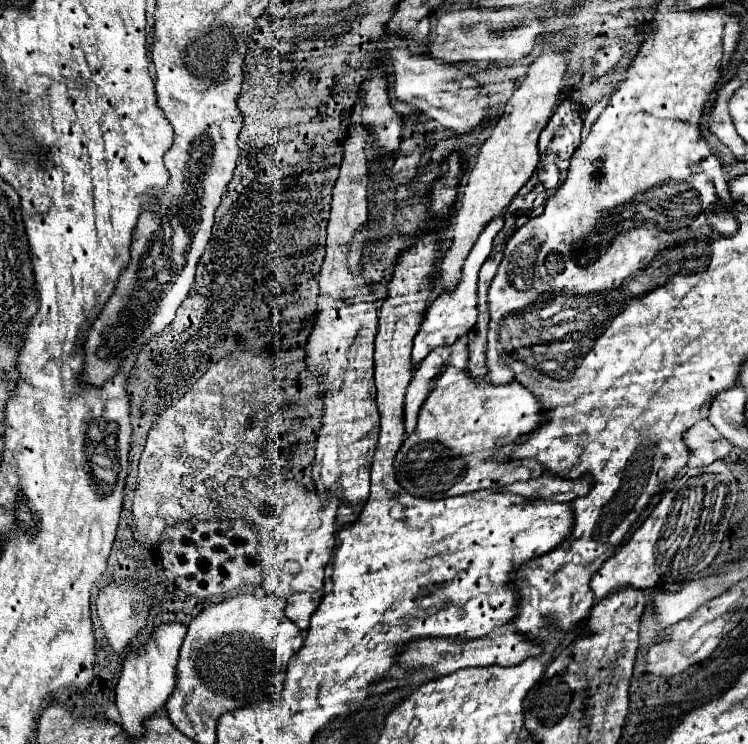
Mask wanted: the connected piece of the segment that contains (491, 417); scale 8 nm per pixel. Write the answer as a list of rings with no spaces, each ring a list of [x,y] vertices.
[[[448,367],[436,379],[436,389],[430,393],[428,401],[420,409],[420,417],[418,417],[418,425],[414,433],[410,433],[404,439],[402,447],[398,449],[398,455],[394,459],[396,479],[410,495],[424,497],[424,499],[446,499],[446,497],[474,493],[480,489],[500,489],[516,481],[538,479],[546,473],[546,467],[542,463],[538,461],[496,461],[494,453],[500,447],[510,445],[518,437],[532,433],[540,425],[544,425],[546,421],[544,409],[546,407],[518,381],[512,381],[506,385],[494,385],[486,379],[476,381],[474,377],[470,377],[468,371]]]

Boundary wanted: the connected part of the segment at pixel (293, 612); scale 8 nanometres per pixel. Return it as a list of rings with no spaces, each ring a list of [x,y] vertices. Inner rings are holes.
[[[316,591],[316,593],[294,593],[292,597],[288,597],[288,607],[286,607],[286,615],[302,629],[306,631],[310,625],[310,617],[316,611],[316,607],[320,605],[324,593]]]

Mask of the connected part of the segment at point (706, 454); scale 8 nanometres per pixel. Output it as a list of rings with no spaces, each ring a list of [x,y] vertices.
[[[706,419],[698,421],[696,425],[684,431],[684,443],[696,457],[696,463],[700,463],[701,466],[708,466],[716,459],[728,457],[724,453],[726,449],[730,453],[732,447],[726,447],[726,441],[728,439],[724,439]]]

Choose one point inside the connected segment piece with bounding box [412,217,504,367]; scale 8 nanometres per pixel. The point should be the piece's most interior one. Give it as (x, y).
(452, 315)

